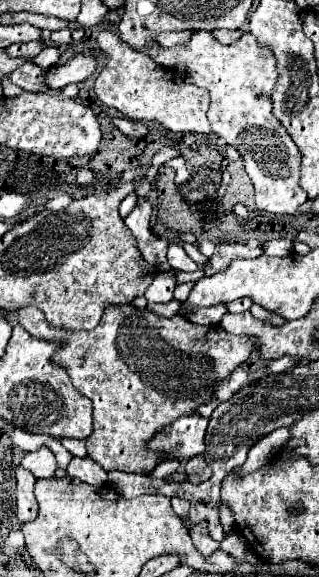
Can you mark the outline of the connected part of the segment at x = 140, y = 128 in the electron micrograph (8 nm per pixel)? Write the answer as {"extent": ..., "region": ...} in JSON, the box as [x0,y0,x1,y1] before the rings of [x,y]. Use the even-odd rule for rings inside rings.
{"extent":[113,119,147,137],"region":[[[113,119],[115,127],[127,135],[127,137],[145,137],[147,135],[147,127],[139,121],[131,121],[131,119]]]}

